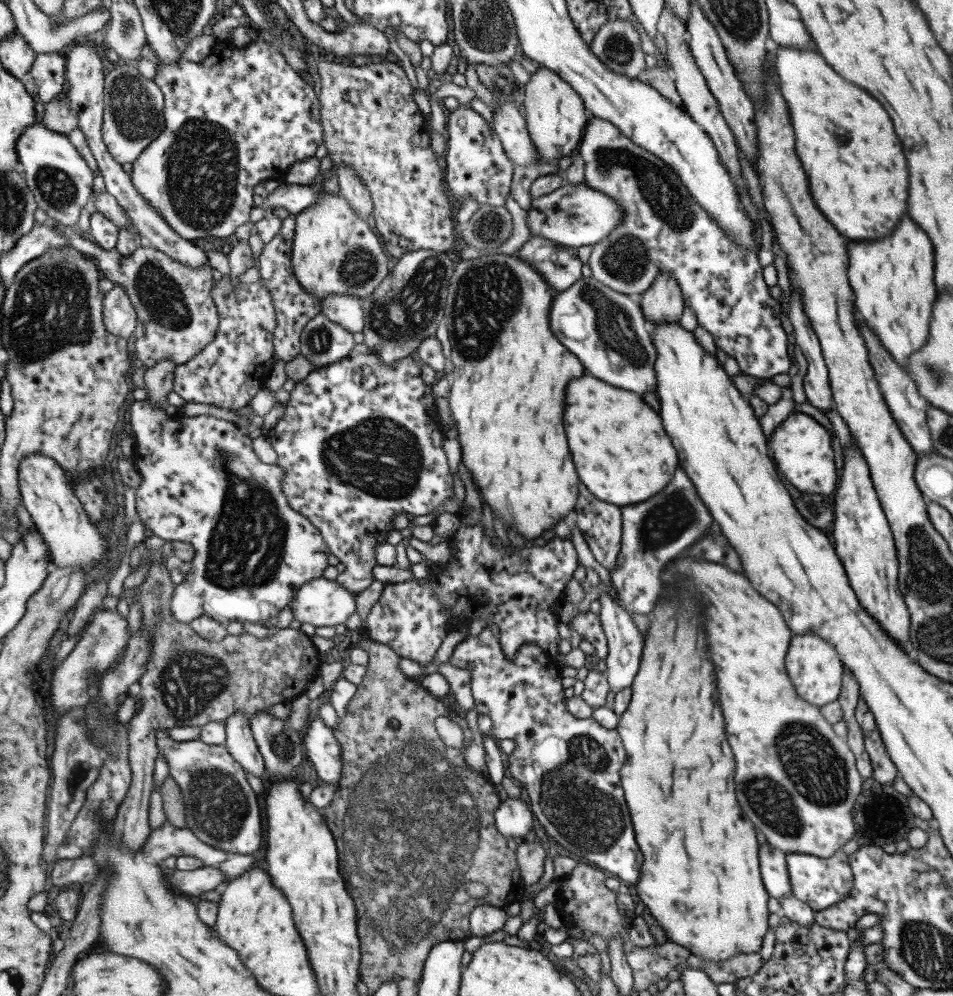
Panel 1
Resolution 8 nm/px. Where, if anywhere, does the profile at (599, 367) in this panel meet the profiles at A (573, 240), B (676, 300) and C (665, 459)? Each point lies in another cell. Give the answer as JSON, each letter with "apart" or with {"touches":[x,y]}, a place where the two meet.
{"A":"apart","B":{"touches":[642,312]},"C":{"touches":[612,385]}}

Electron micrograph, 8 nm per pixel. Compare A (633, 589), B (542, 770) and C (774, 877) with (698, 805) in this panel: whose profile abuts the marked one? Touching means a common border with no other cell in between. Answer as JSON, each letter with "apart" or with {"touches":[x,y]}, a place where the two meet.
{"A":{"touches":[654,604]},"B":{"touches":[627,807]},"C":{"touches":[759,873]}}

